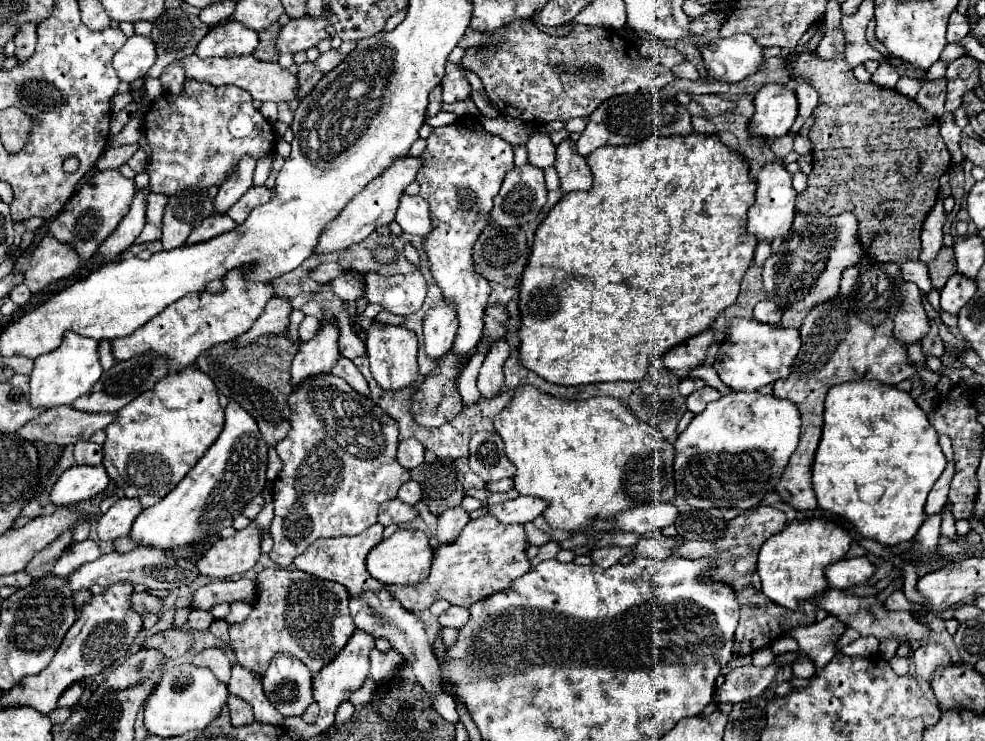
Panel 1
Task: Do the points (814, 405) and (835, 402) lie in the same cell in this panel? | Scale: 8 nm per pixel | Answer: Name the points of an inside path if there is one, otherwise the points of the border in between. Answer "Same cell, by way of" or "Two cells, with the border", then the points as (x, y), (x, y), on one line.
Two cells, with the border (813, 485), (812, 464), (814, 463), (816, 450), (822, 437), (825, 399), (829, 389), (844, 382), (863, 379), (878, 379), (884, 384), (896, 386)

